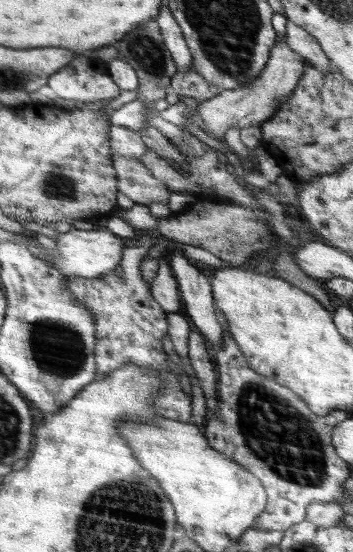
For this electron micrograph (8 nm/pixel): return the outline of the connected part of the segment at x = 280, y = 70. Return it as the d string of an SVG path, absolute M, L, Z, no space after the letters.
M281 39L279 45L270 53L270 59L266 65L265 71L251 84L237 89L221 90L215 97L208 100L199 101L197 112L190 110L187 105L180 100L175 105L170 105L166 110L159 112L159 117L171 122L177 129L189 132L185 125L184 115L191 115L199 129L203 130L209 137L217 140L225 139L225 132L230 127L244 128L261 124L268 121L277 107L281 105L280 101L287 99L294 89L298 87L299 81L305 75L307 61L295 50L291 50L287 45L286 39Z

